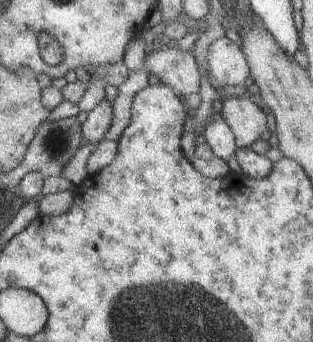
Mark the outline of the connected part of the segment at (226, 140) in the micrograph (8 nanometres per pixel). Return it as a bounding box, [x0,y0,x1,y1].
[203,114,237,164]

